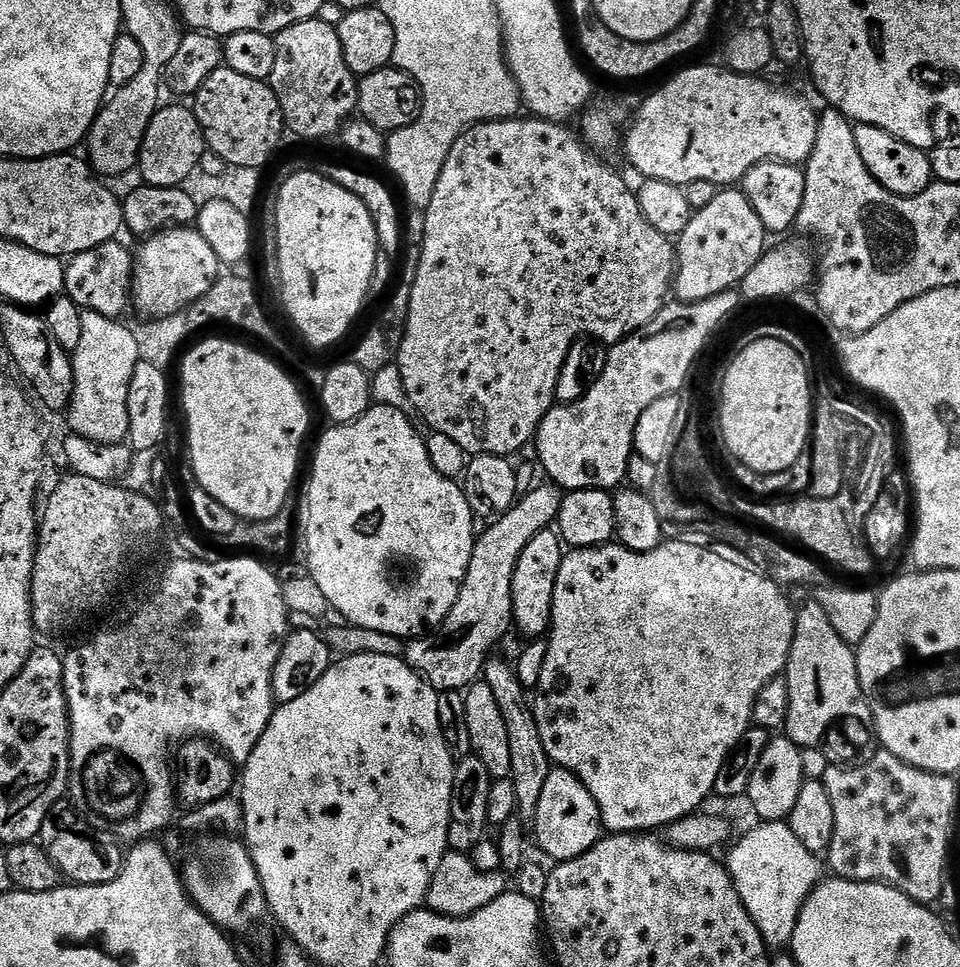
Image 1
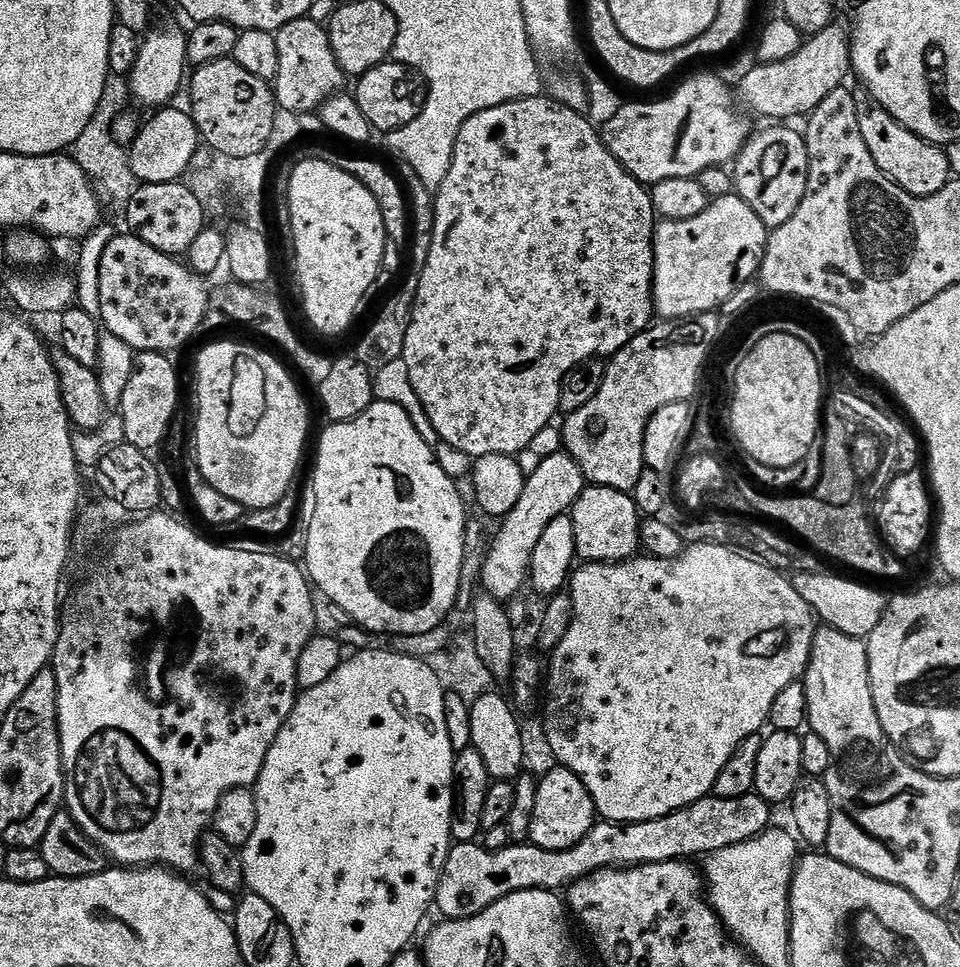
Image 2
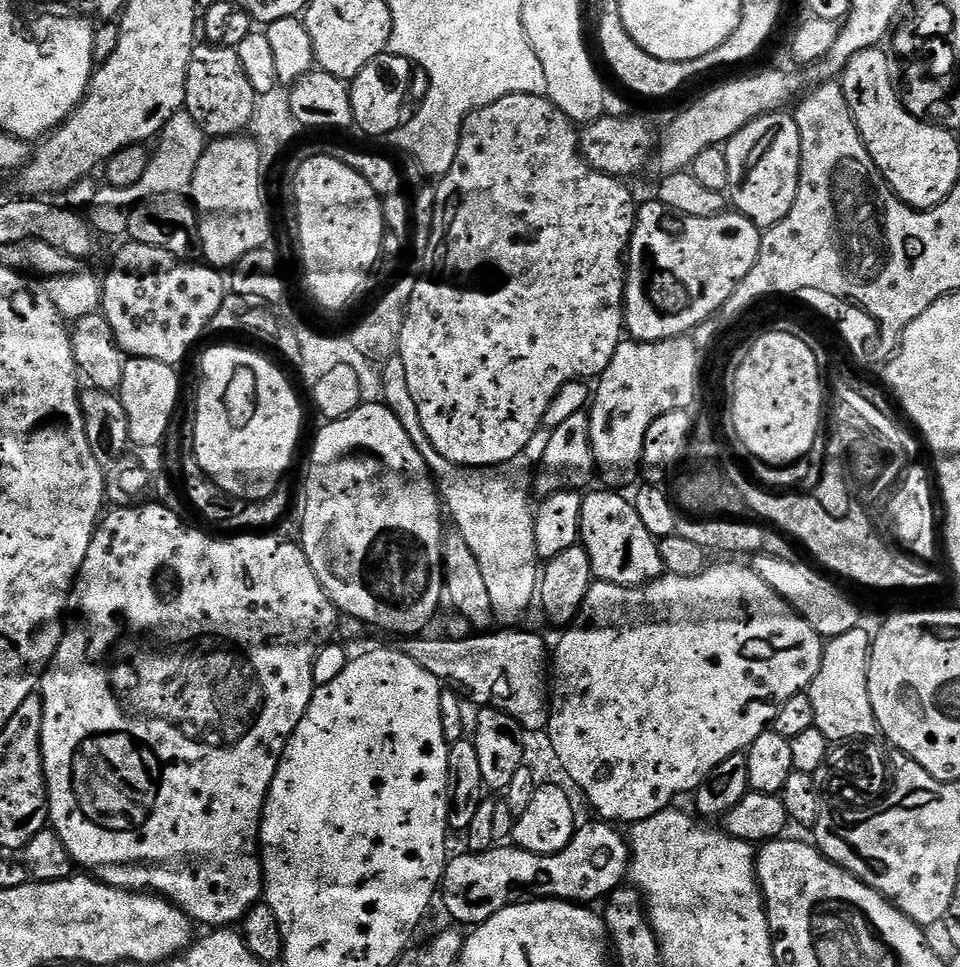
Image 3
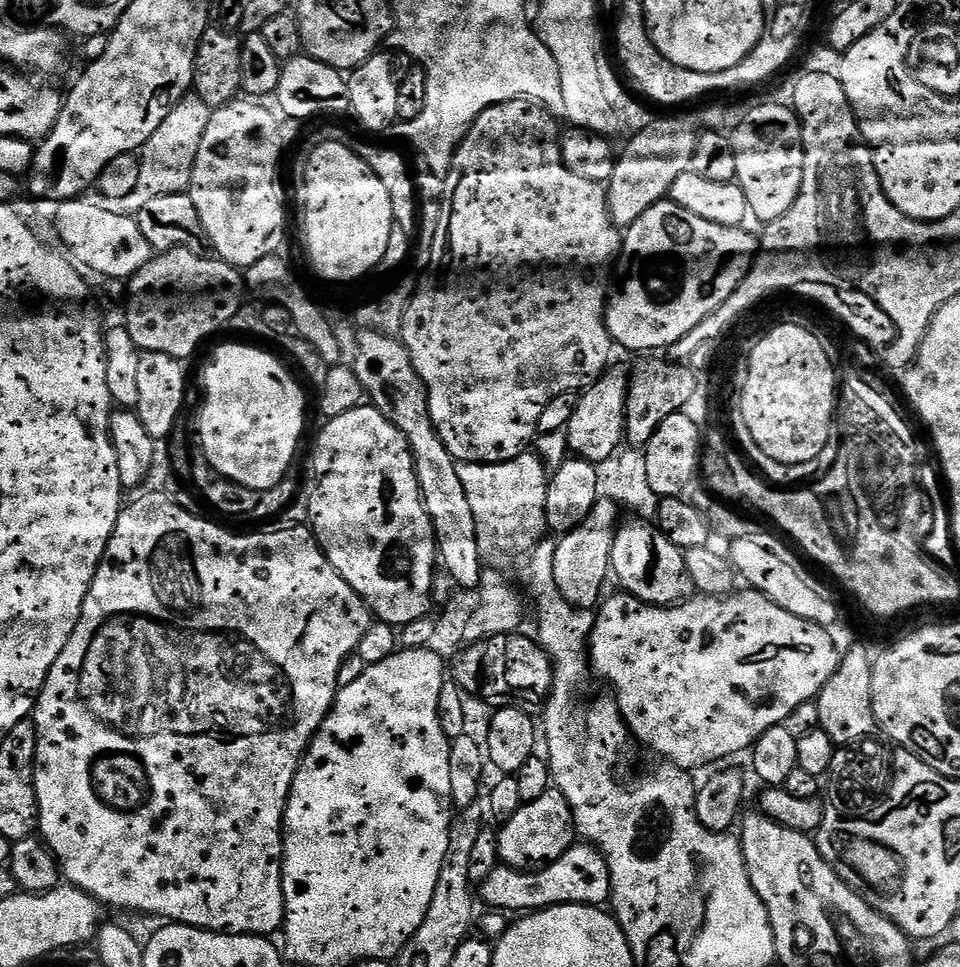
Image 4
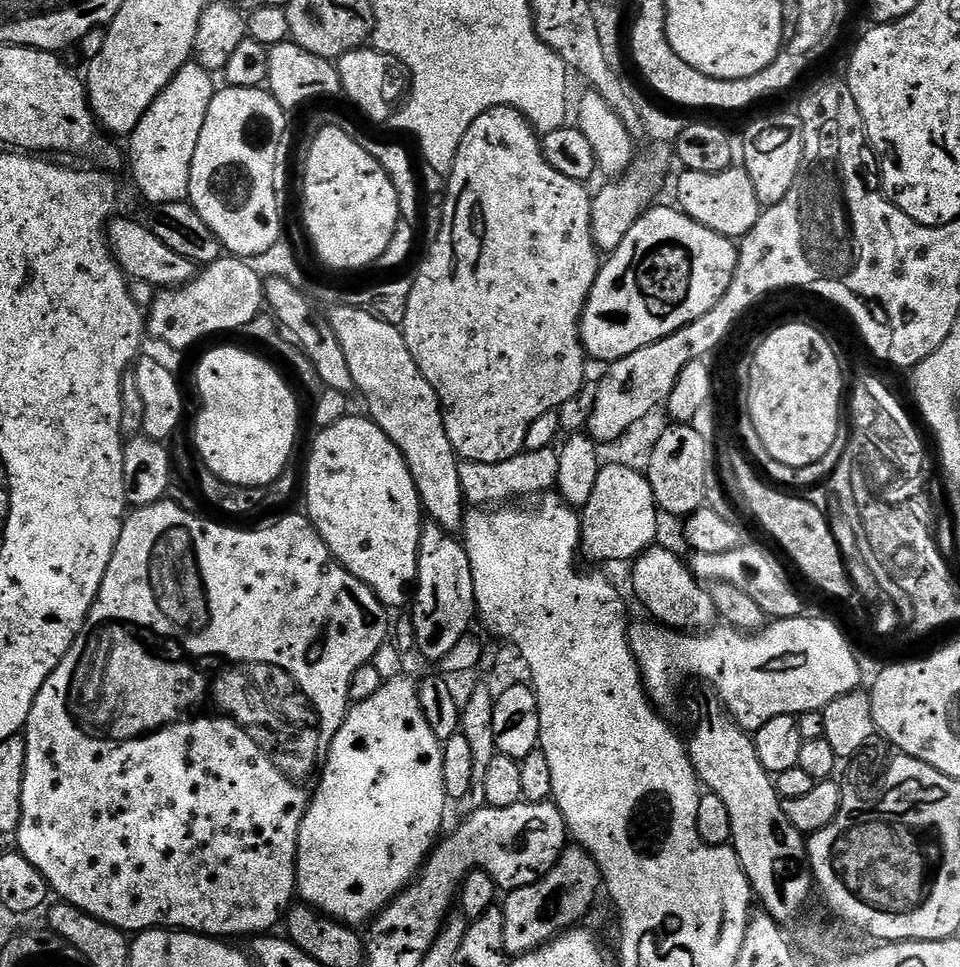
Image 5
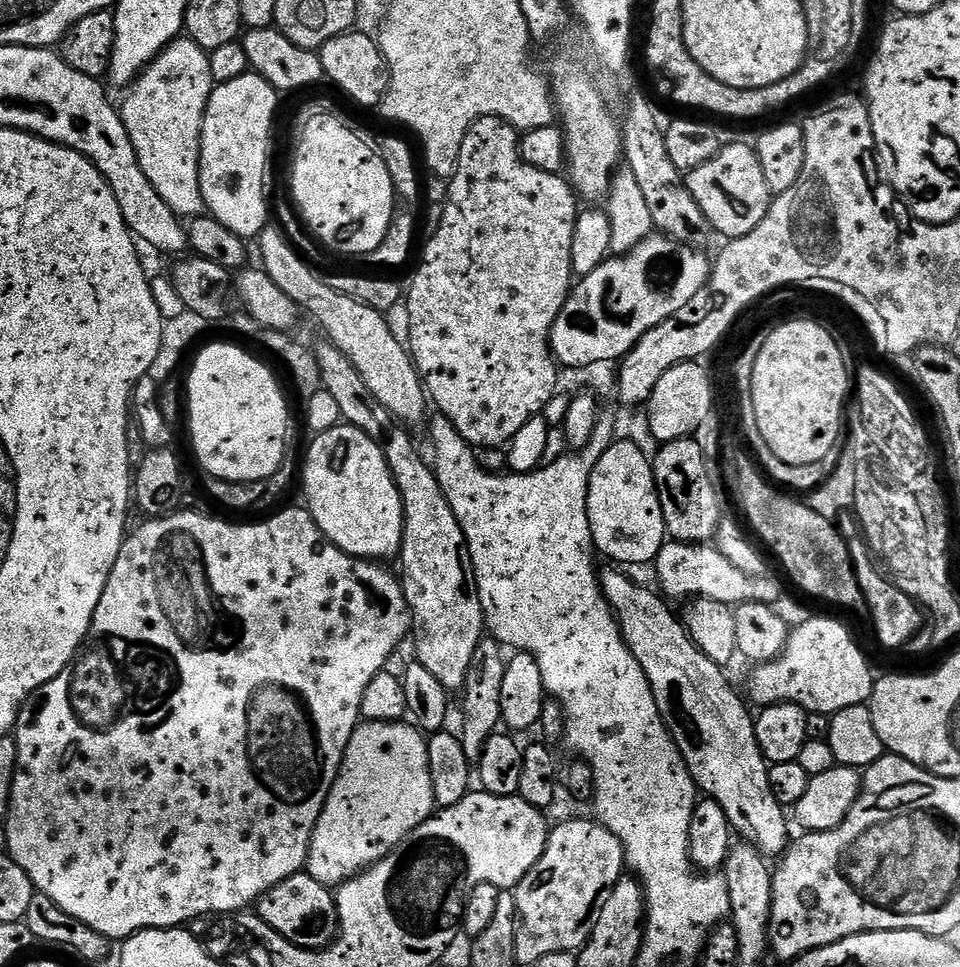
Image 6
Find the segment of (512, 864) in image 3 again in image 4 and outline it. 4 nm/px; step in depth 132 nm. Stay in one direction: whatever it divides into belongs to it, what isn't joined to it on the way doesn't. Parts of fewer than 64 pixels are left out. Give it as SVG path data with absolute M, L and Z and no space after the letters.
M587 842L573 843L553 864L535 870L497 866L494 874L478 885L478 896L492 910L524 914L529 910L554 907L556 904L603 905L612 895L610 870L604 855Z

